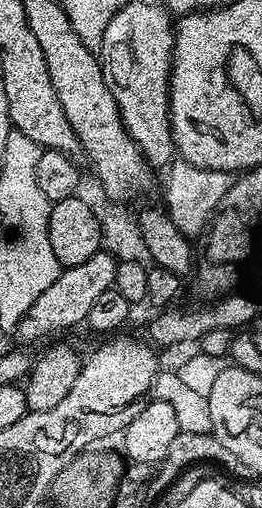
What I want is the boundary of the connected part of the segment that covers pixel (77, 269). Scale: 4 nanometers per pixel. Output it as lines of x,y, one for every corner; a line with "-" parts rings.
101,248
94,256
90,256
90,260
61,269
58,280
54,280
54,284
50,284
50,288
46,288
38,300
34,300
30,312
21,320
18,327
21,340
40,342
59,330
68,330
79,322
80,325
87,323
90,308
98,301
98,296
116,285
116,263
116,257

